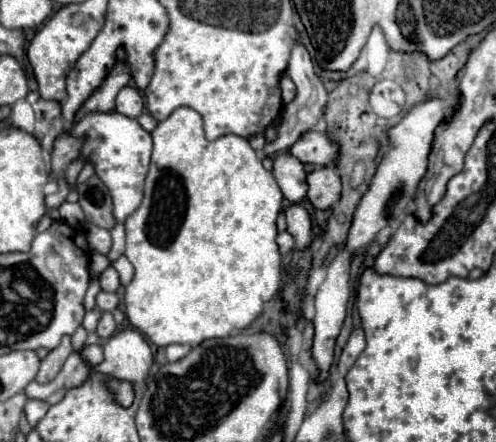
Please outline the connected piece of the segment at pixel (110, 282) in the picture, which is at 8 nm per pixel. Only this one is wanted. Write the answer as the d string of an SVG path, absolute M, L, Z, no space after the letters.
M109 265L109 267L99 275L99 281L101 281L101 289L103 289L103 291L117 291L117 287L119 287L119 273L115 271L113 265Z

